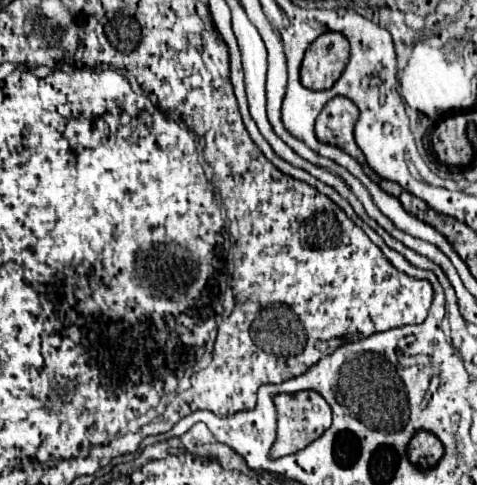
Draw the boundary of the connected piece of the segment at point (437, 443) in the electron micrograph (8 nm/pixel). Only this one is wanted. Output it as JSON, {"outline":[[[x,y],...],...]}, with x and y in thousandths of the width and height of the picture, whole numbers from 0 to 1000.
{"outline":[[[876,885],[864,901],[864,909],[855,913],[855,942],[872,959],[889,959],[889,963],[914,959],[922,951],[927,934],[931,934],[927,909],[893,885]]]}

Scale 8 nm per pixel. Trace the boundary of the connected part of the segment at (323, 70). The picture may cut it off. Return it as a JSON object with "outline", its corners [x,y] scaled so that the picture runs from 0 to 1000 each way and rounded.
{"outline":[[[717,68],[671,72],[642,105],[629,167],[642,184],[692,184],[717,155],[734,118],[730,80]]]}

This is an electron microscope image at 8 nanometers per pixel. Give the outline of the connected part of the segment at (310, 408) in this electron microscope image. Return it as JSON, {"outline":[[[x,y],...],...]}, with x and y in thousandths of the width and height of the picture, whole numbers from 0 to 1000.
{"outline":[[[629,806],[629,810],[616,810],[616,814],[587,810],[570,823],[574,823],[574,835],[579,835],[579,852],[583,852],[583,897],[579,897],[579,909],[566,926],[570,946],[583,946],[583,942],[595,942],[595,938],[608,938],[608,934],[637,926],[646,913],[667,905],[696,872],[692,835],[662,806]]]}

